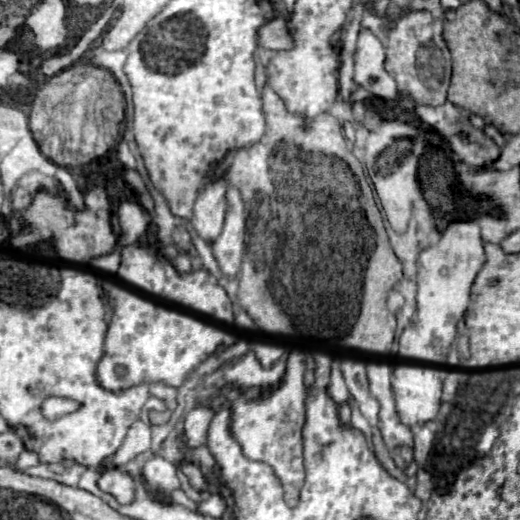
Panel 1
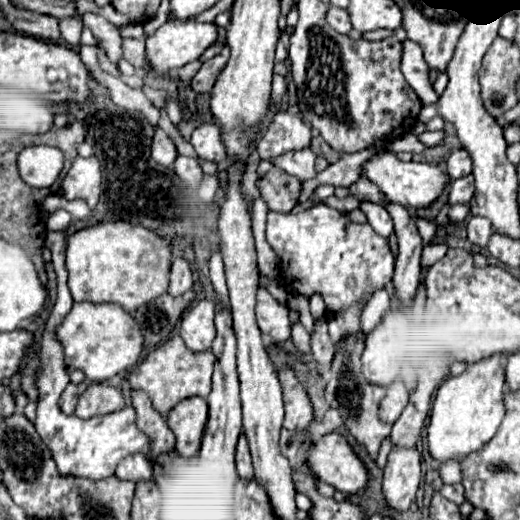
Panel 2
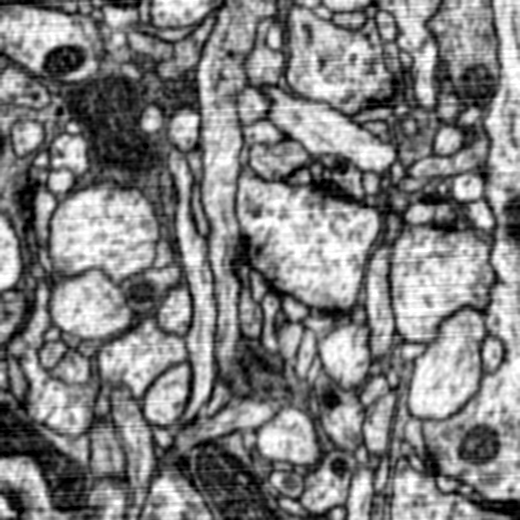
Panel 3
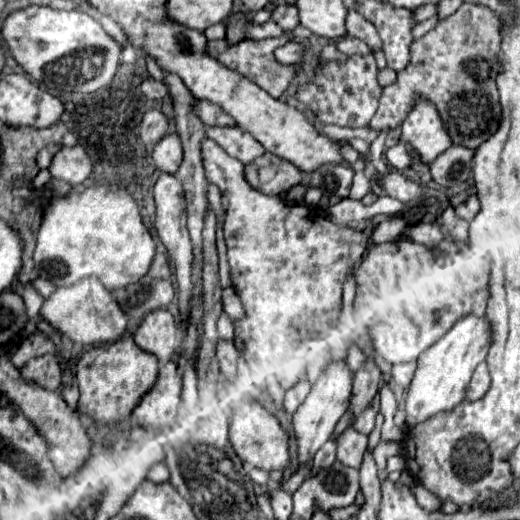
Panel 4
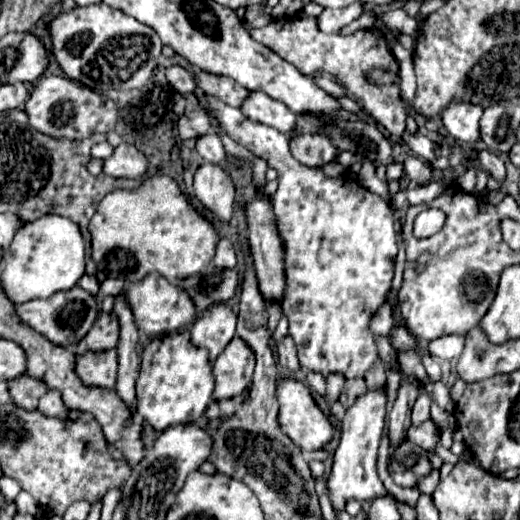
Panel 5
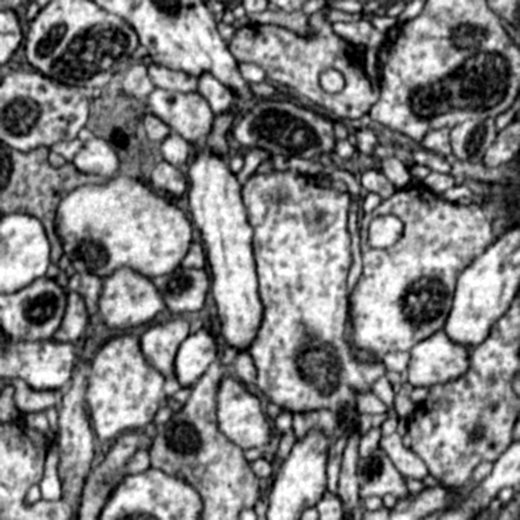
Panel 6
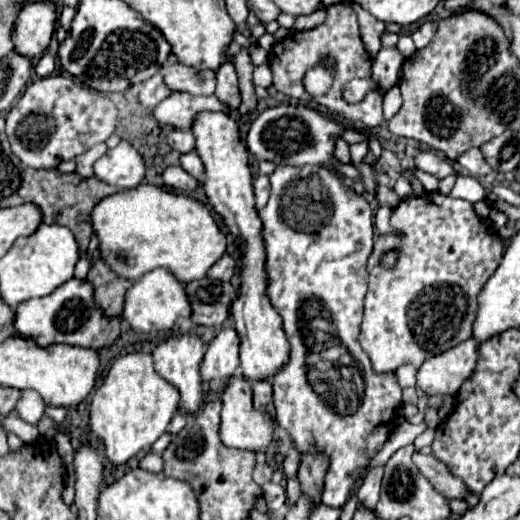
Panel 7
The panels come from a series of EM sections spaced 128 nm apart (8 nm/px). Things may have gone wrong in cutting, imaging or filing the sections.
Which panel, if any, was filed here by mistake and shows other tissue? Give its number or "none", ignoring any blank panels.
1

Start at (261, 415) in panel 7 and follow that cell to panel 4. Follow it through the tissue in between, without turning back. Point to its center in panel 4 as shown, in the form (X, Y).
(257, 436)

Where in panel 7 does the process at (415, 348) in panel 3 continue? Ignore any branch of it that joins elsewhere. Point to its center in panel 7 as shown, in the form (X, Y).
(408, 376)

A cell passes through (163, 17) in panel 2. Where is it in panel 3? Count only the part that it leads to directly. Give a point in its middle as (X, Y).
(118, 18)

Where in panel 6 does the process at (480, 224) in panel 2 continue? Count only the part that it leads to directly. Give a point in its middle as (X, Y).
(506, 146)

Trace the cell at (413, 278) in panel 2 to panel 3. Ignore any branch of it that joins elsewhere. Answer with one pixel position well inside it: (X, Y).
(378, 279)

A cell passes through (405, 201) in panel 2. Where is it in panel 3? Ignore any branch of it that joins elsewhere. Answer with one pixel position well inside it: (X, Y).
(321, 129)

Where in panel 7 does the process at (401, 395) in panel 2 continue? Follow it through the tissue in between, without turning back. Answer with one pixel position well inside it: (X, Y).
(370, 492)

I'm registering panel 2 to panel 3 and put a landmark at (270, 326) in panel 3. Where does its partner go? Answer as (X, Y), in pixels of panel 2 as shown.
(292, 351)

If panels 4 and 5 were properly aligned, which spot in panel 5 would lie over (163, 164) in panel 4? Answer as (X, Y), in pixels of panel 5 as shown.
(206, 151)

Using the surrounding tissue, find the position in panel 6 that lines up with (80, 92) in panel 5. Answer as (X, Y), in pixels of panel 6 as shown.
(46, 88)

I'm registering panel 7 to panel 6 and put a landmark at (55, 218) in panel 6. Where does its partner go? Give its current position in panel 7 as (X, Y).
(76, 226)

